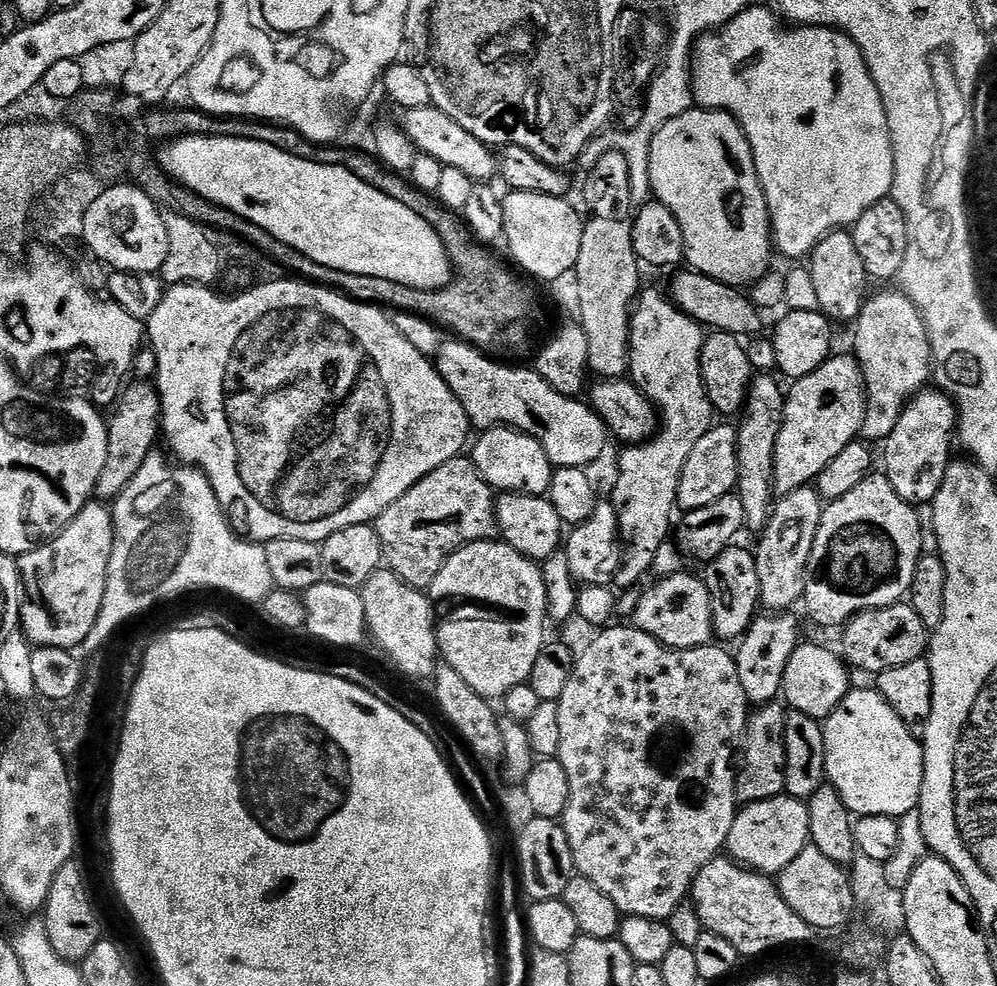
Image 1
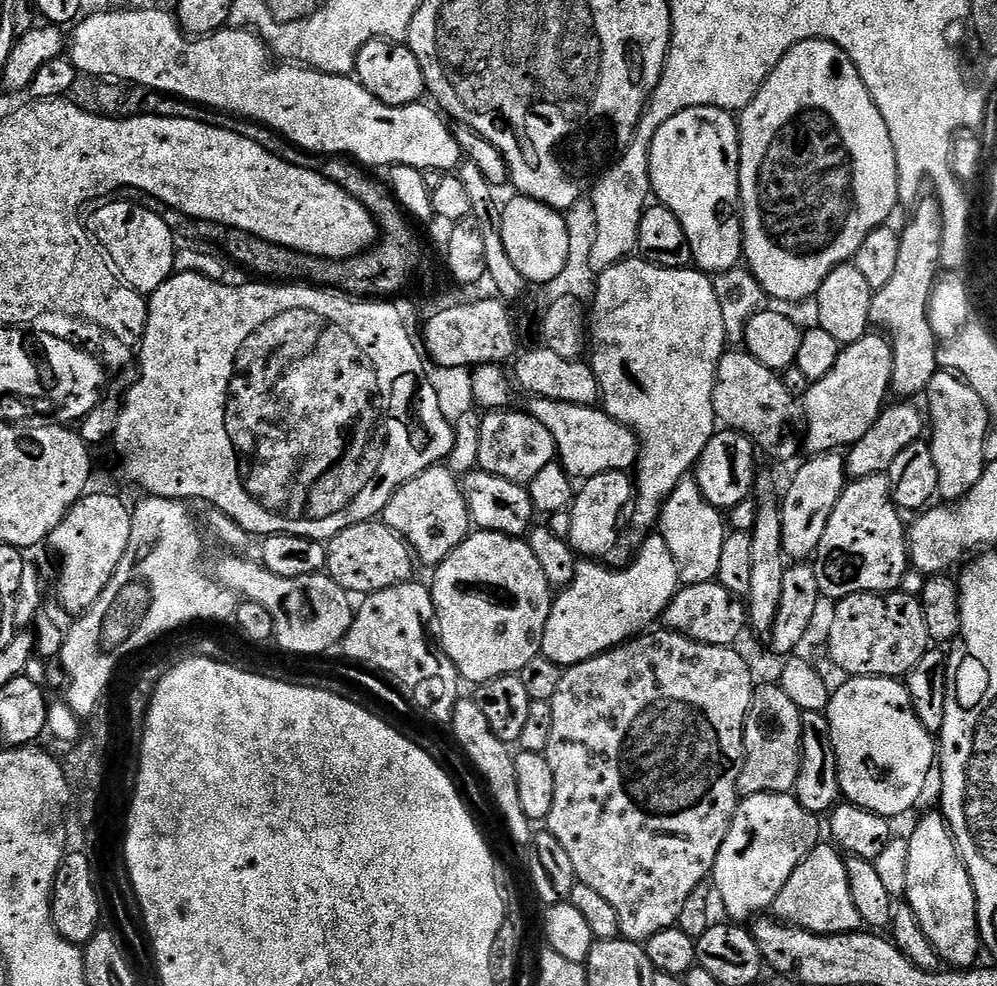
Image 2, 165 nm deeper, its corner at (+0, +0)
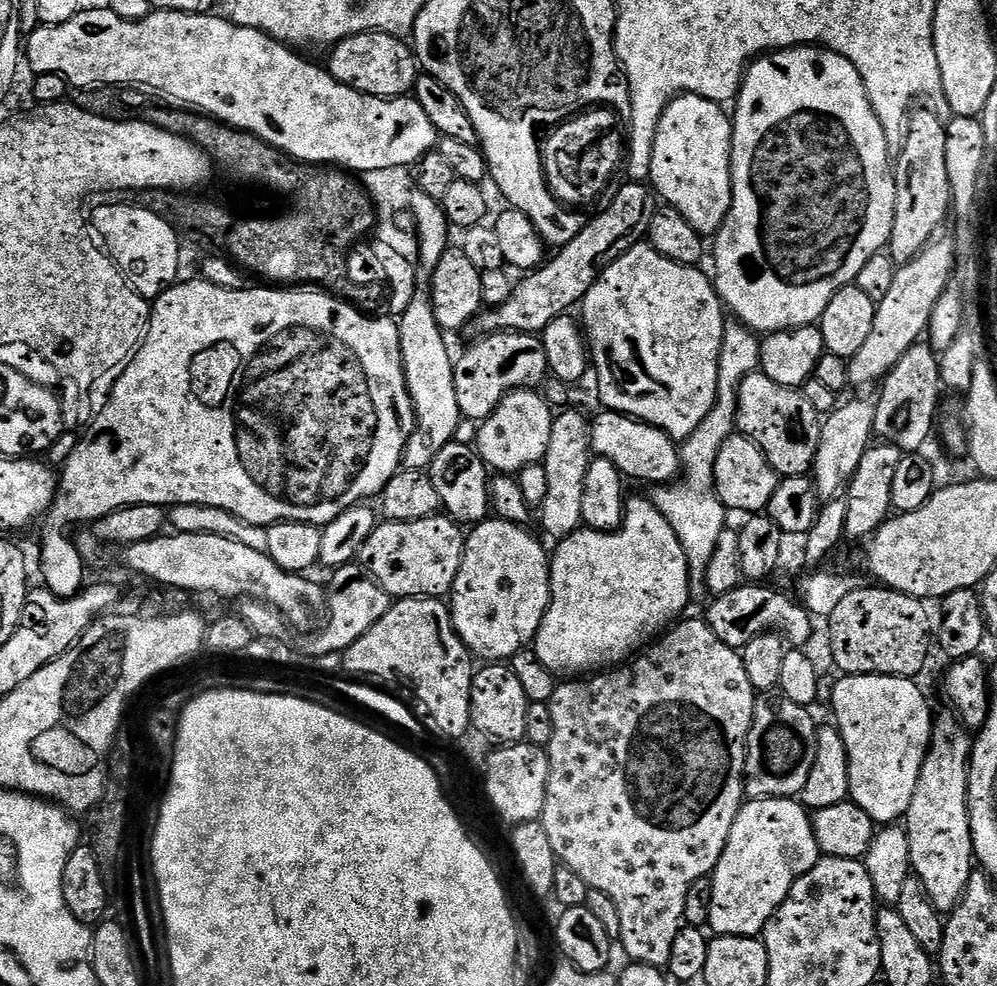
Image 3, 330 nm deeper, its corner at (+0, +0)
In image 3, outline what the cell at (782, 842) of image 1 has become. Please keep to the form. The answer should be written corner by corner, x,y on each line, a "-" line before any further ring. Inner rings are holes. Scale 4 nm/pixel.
749,799
741,804
734,826
730,826
730,838
710,877
712,897
707,927
713,928
717,936
759,937
794,882
821,859
812,817
799,799

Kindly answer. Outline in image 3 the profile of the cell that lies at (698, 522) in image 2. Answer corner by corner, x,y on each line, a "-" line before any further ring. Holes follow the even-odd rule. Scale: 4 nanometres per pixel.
732,318
725,323
722,334
722,350
718,354
718,394
710,414
702,418
702,428
694,430
690,438
682,441
680,448
680,466
682,475
675,482
668,485
655,485
650,493
650,499
655,508
670,523
678,540
682,543
688,564
688,592
689,599
700,602
710,591
706,585
707,568
714,556
716,544
720,534
727,529
727,509
716,493
714,482
714,462
718,462
718,450
722,450
724,436
718,434
713,440
707,440
705,430
710,430
716,423
724,424
724,432
728,434
737,431
736,411
738,410
738,390
742,382
760,366
761,337
747,328
739,320

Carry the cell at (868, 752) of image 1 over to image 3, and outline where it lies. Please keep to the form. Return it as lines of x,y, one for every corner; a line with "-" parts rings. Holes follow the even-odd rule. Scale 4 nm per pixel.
844,674
839,678
841,680
832,688
832,712
836,715
834,724
842,734
842,742
846,742
850,766
848,795
851,803
862,806
862,810
866,810
866,814
870,814
870,818
875,820
877,825
895,825
903,821
910,810
910,798
914,798
914,790
922,774
922,762
932,741
934,711
932,712
928,705
923,690
916,685
917,681
907,676

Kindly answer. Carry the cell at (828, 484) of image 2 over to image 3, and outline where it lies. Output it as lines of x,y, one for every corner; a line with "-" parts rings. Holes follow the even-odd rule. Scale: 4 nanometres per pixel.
860,396
849,404
841,403
836,411
823,417
818,454
812,463
810,473
812,479
816,481
816,492
820,495
821,501
837,499
845,491
854,470
858,470
858,462
862,462
866,450
874,440
876,403
875,399
867,400
866,397

